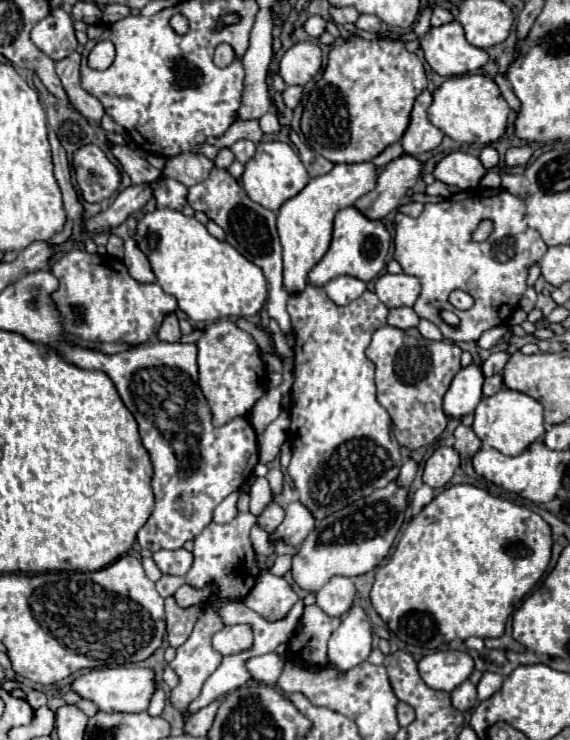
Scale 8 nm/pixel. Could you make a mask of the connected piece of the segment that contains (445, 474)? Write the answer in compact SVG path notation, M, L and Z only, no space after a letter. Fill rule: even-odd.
M442 446L434 450L434 454L426 460L424 466L424 484L432 488L444 488L452 480L458 466L460 466L460 456L454 448Z

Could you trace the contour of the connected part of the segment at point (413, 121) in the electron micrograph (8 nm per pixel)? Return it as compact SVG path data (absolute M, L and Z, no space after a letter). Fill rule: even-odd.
M424 90L414 102L414 108L410 114L410 126L404 132L400 142L406 154L416 156L416 154L434 150L440 146L444 138L444 134L436 126L432 126L426 116L426 110L430 108L430 104L432 104L432 94L428 90Z

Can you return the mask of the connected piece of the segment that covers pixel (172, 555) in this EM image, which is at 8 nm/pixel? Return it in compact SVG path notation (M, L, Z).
M184 548L158 550L158 552L154 552L152 558L154 558L154 562L162 574L172 574L172 576L184 576L194 562L192 552L188 552Z

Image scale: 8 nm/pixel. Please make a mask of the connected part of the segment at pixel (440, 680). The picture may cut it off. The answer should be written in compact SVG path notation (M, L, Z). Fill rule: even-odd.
M444 650L444 652L424 656L418 662L418 670L422 680L430 688L452 692L472 674L474 660L468 652Z

